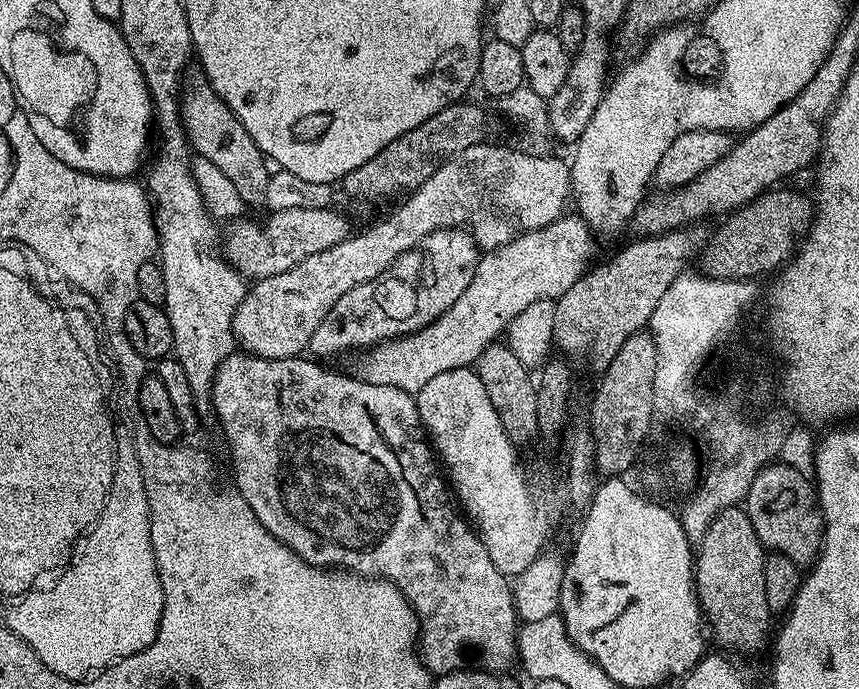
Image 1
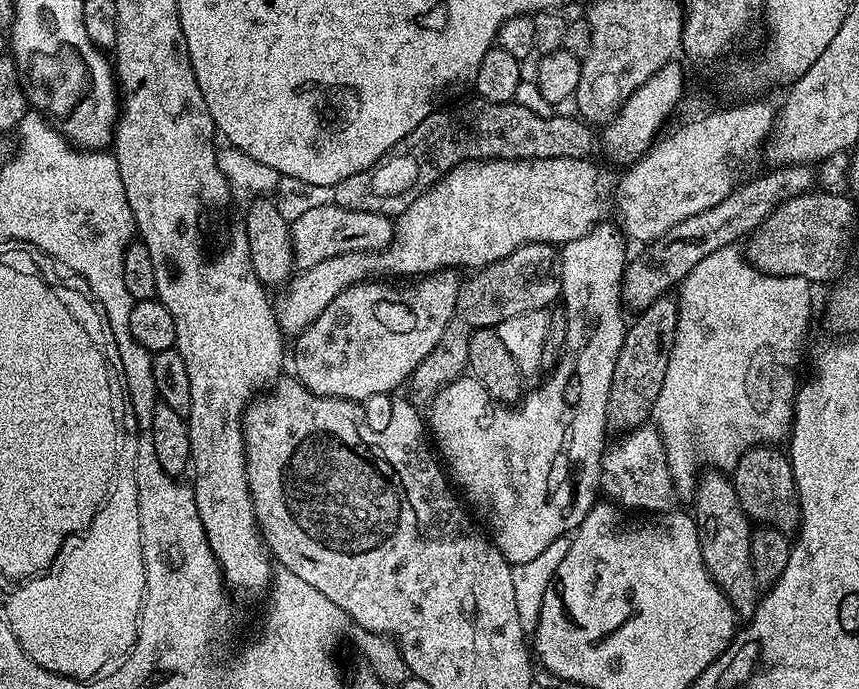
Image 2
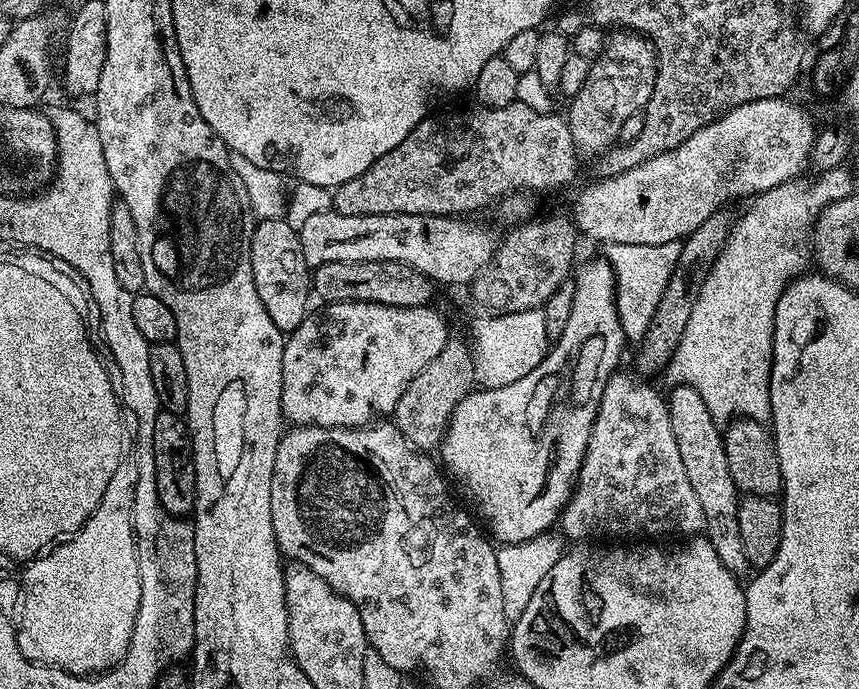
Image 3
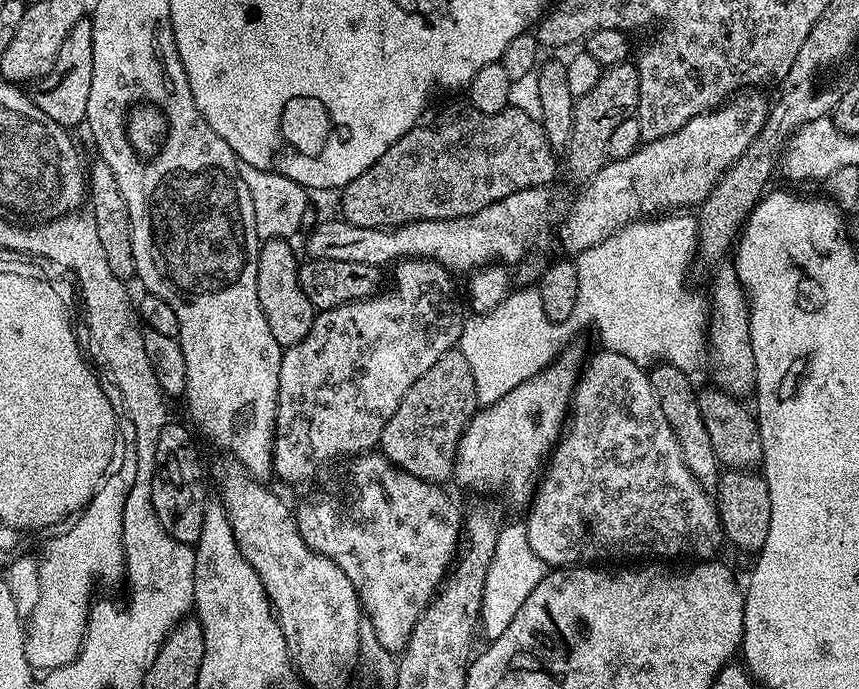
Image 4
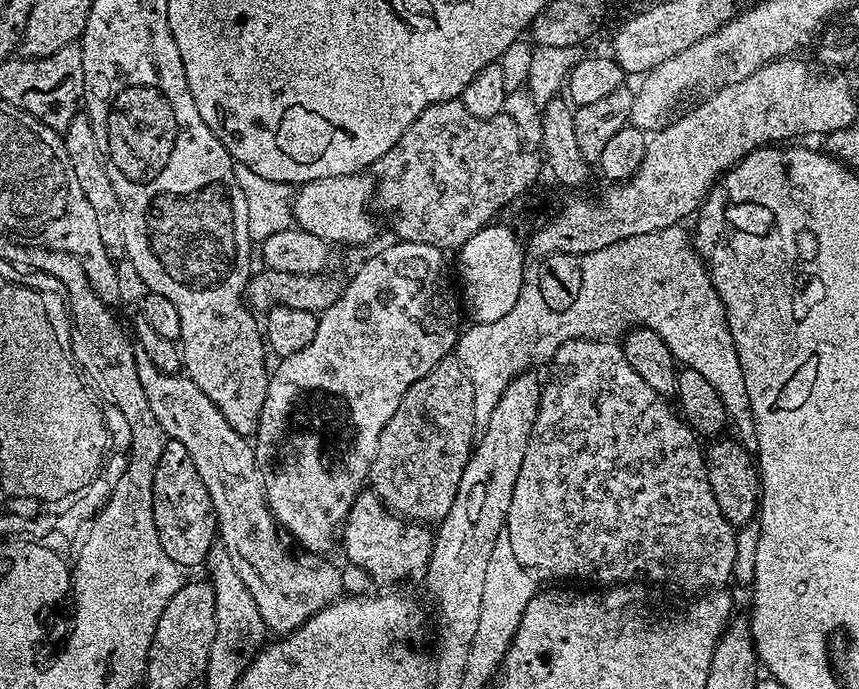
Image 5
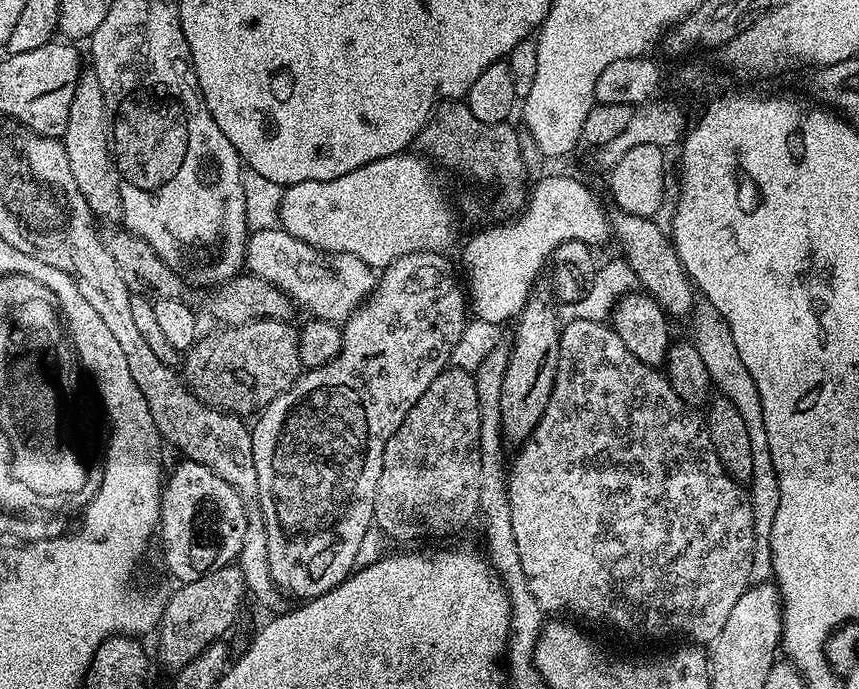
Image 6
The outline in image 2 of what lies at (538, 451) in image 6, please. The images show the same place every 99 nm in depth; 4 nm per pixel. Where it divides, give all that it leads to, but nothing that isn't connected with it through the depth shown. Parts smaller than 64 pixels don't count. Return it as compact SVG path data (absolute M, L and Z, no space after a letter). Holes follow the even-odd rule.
M643 426L625 432L616 441L617 444L607 449L604 459L600 461L600 488L605 492L607 499L613 505L621 509L637 508L640 514L663 514L673 507L672 504L678 500L674 482L671 480L670 467L667 466L666 450L663 438L655 426Z

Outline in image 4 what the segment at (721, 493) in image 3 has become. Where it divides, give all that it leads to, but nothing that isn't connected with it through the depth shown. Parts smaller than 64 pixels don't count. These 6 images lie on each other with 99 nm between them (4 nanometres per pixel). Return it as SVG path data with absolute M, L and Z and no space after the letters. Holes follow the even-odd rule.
M655 363L648 372L648 381L654 390L654 398L658 398L658 406L662 406L662 414L666 414L666 422L670 422L670 430L674 430L674 438L678 438L678 446L682 450L682 458L694 474L694 478L705 488L717 487L722 465L714 454L714 445L710 443L710 434L702 422L702 412L698 410L697 389L692 389L693 377L687 372L678 370L678 366Z

